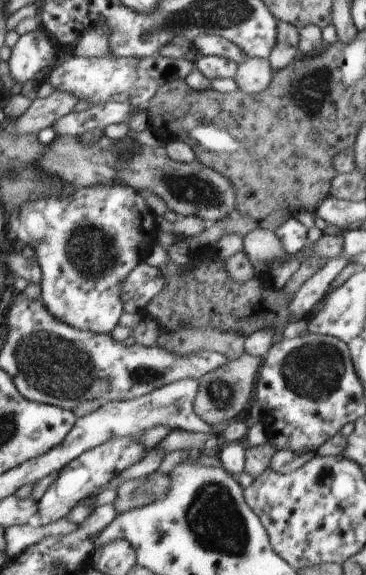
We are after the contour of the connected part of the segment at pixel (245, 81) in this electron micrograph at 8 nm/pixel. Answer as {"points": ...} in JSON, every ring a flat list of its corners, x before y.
{"points":[[250,57,246,62,237,64,237,66,238,70,233,79,242,92,260,94,270,86,274,71,270,59]]}

